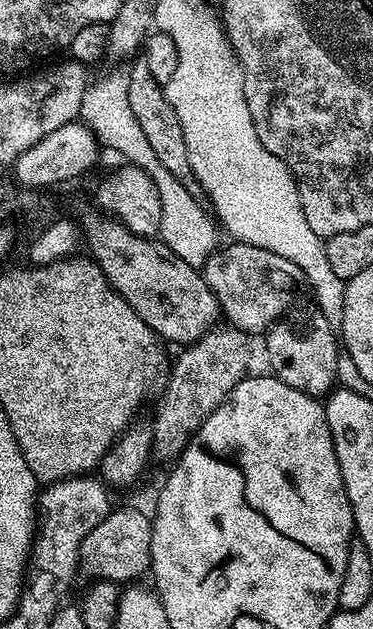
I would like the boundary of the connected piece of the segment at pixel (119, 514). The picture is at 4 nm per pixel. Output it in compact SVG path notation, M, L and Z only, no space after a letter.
M117 506L101 523L90 529L90 537L82 541L79 570L89 575L89 580L105 579L111 583L127 584L136 581L140 574L152 565L152 519L144 516L136 507Z

